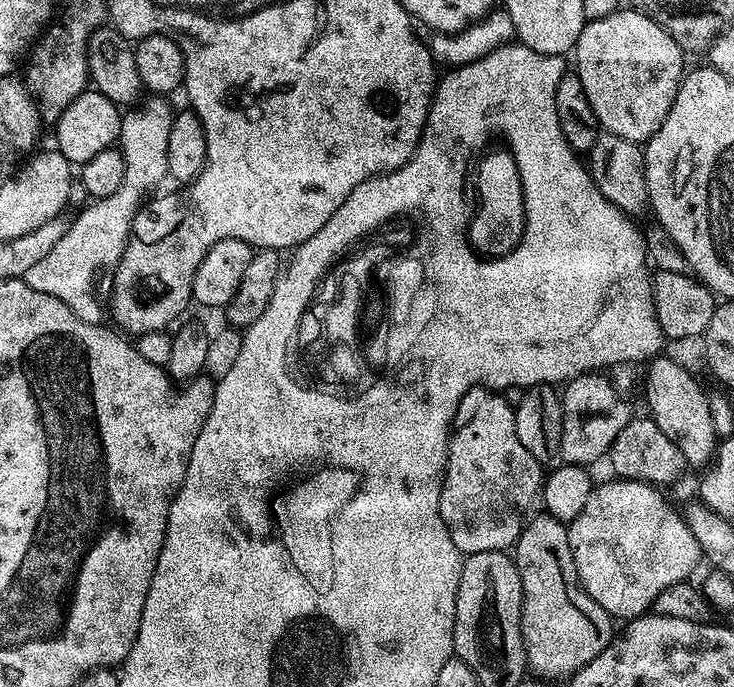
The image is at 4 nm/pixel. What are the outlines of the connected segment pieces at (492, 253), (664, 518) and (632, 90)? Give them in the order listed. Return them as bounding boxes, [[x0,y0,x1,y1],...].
[[467,151,524,258],[568,478,702,622],[574,10,686,142]]

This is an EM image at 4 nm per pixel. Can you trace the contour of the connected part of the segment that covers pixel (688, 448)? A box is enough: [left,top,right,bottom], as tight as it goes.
[644,354,718,466]

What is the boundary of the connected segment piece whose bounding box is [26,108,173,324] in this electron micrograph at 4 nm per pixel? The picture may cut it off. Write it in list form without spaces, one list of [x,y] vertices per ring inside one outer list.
[[[144,108],[141,112],[130,113],[129,116],[127,113],[121,119],[118,147],[126,162],[126,174],[122,174],[122,186],[118,190],[114,190],[114,194],[110,194],[110,198],[92,200],[89,203],[89,208],[82,209],[77,214],[76,221],[73,219],[69,223],[66,234],[62,234],[62,238],[58,238],[57,244],[50,249],[50,254],[46,254],[46,258],[41,258],[28,272],[26,279],[30,286],[34,286],[34,290],[42,290],[42,294],[50,294],[54,298],[66,302],[66,306],[70,306],[70,310],[74,310],[74,314],[78,314],[78,318],[82,318],[82,322],[99,324],[105,319],[103,317],[106,316],[105,305],[104,308],[100,305],[100,296],[96,293],[96,275],[103,268],[112,270],[120,263],[122,254],[128,245],[128,237],[132,235],[132,223],[136,213],[140,211],[145,201],[157,191],[155,188],[168,176],[166,146],[169,145],[172,119],[170,112],[164,108]]]

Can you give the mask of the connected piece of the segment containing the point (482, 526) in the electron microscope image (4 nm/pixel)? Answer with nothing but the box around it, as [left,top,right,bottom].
[440,394,546,554]

